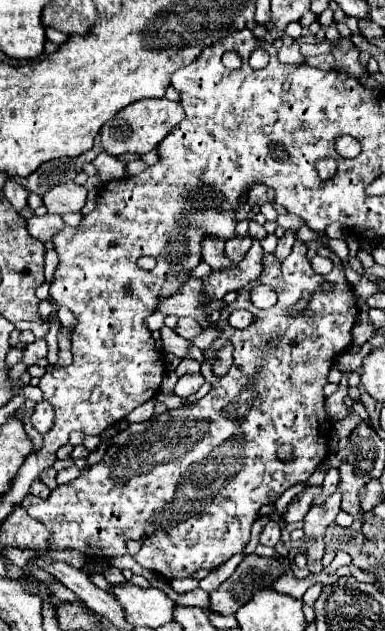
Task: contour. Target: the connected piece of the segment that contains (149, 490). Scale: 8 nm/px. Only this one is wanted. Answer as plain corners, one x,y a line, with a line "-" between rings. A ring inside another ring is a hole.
298,240
294,242
290,256
284,260
278,260
274,254
264,256
264,274
260,274
256,282
242,288
238,292
238,300
226,306
220,312
220,318
214,322
222,334
204,350
200,372
212,382
212,390
202,400
168,410
146,422
130,424
112,440
104,458
96,466
84,470
80,478
58,486
46,500
32,494
22,500
22,506
52,532
52,550
78,550
86,554
90,546
94,546
94,560
106,560
126,554
126,544
134,540
140,542
140,550
134,556
136,562
166,580
188,578
200,568
212,572
244,550
250,540
250,528
262,506
274,504
288,488
296,486
298,482
306,482
312,476
312,472
328,456
322,420
324,432
328,424
328,438
332,432
332,424
324,412
322,388
328,382
326,376
332,368
334,356
346,352
352,344
352,326
358,314
358,302
352,286
346,282
342,260
328,248
320,248
318,254
328,256
334,262
332,272
326,276
318,276
312,270
308,248
-
260,282
274,286
278,294
278,304
270,310
258,310
250,302
250,288
-
324,282
334,284
334,290
324,292
-
306,296
312,296
310,304
300,312
300,316
290,316
288,310
-
234,310
248,310
254,314
254,322
244,330
232,328
228,318
-
228,342
234,344
234,364
224,378
216,378
212,374
212,362
216,350
-
282,444
294,446
296,458
288,464
276,458

